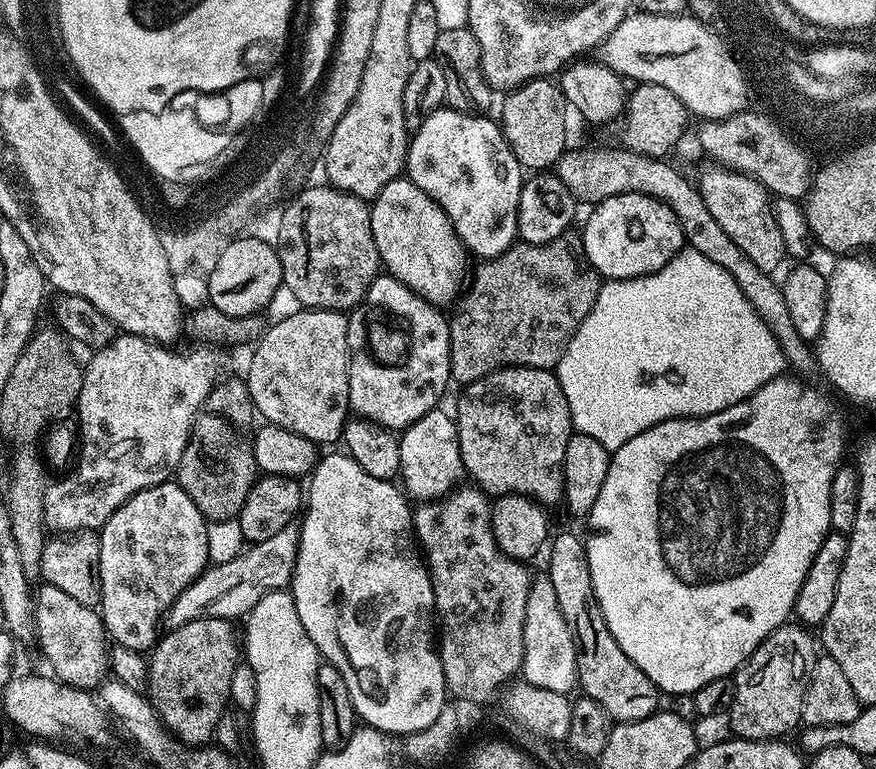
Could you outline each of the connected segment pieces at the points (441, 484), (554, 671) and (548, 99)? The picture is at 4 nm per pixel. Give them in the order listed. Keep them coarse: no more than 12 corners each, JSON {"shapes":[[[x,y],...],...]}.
{"shapes":[[[437,406],[403,429],[402,488],[447,496],[465,475],[456,422]],[[554,586],[528,595],[522,676],[565,694],[580,679]],[[527,80],[507,93],[498,123],[525,170],[566,153],[559,83]]]}

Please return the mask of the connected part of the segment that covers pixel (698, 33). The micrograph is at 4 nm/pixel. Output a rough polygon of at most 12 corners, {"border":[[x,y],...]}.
{"border":[[629,11],[603,63],[666,86],[693,117],[749,95],[716,39],[676,14]]}

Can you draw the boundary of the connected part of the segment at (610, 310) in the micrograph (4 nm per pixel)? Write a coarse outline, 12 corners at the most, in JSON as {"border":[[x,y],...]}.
{"border":[[689,246],[604,280],[560,366],[609,450],[782,368],[738,282]]}

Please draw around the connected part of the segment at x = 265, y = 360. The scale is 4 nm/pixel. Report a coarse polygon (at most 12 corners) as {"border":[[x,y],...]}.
{"border":[[348,316],[265,327],[255,411],[317,446],[350,419]]}

